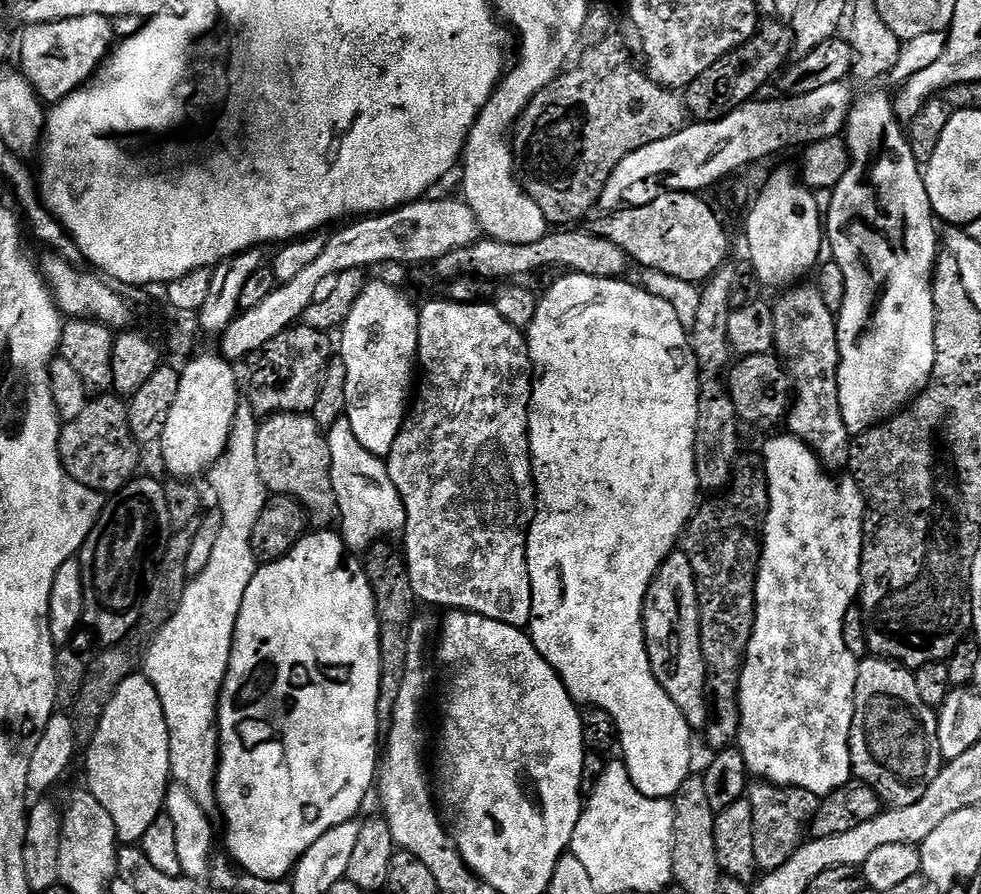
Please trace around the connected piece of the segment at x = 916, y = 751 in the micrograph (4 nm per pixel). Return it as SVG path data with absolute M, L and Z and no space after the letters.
M864 658L856 669L856 701L850 734L853 777L872 787L888 808L914 806L930 790L942 767L937 713L922 702L915 675L902 665Z

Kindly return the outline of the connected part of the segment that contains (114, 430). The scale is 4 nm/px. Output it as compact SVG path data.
M100 394L89 399L87 406L74 418L74 422L64 424L59 429L58 450L60 451L60 461L68 476L72 480L77 480L82 486L101 494L115 494L126 487L137 475L136 467L140 464L140 448L135 434L130 430L128 421L128 406L121 397L115 394Z

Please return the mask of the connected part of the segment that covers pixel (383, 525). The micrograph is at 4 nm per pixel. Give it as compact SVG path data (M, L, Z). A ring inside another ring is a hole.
M346 418L334 422L332 428L327 429L328 445L330 446L330 478L334 482L334 494L336 495L336 510L338 513L339 535L342 537L345 548L356 554L368 551L369 546L387 541L388 536L399 537L406 524L406 510L398 490L388 473L387 463L381 457L370 454L362 442L358 442L354 435L354 429Z

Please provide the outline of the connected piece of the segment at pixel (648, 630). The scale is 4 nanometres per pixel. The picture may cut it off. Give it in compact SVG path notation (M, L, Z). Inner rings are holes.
M673 550L664 559L664 565L656 571L655 578L650 582L648 593L644 599L644 641L650 658L650 666L654 670L654 678L670 694L670 702L682 710L689 728L693 730L703 729L710 719L708 713L708 700L710 704L710 692L704 687L709 687L708 667L702 654L702 638L700 637L700 607L698 606L698 590L694 570L682 550Z

